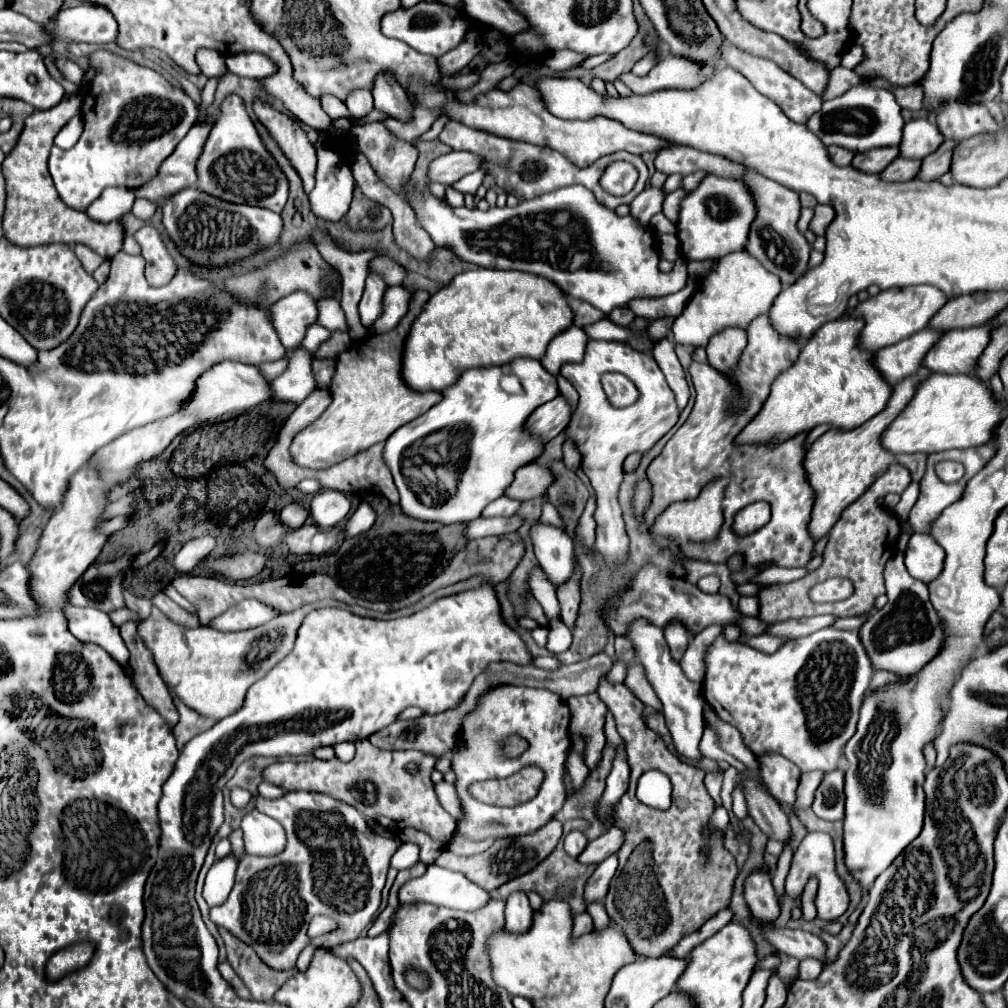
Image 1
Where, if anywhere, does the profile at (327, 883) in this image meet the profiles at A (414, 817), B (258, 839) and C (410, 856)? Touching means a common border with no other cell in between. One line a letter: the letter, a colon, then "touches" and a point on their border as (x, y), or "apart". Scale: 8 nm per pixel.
A: touches (332, 798)
B: touches (273, 819)
C: touches (392, 855)

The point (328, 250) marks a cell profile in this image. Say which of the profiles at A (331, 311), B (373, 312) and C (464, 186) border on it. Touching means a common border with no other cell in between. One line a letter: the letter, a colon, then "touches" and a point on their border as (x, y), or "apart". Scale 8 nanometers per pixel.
A: touches (343, 313)
B: touches (359, 302)
C: apart

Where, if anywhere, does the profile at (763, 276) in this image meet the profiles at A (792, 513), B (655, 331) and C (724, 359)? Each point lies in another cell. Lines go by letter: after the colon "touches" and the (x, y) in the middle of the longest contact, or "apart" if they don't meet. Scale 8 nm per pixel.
A: touches (756, 317)
B: touches (671, 326)
C: touches (723, 330)

